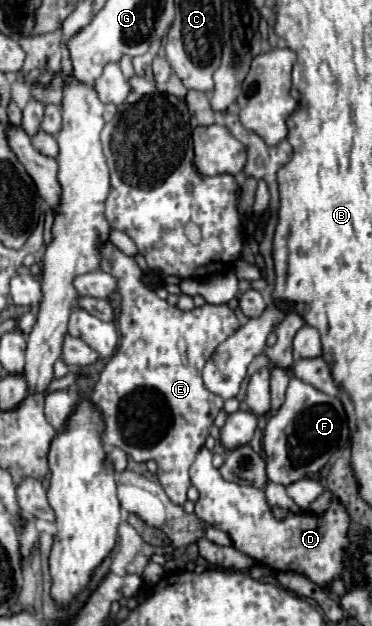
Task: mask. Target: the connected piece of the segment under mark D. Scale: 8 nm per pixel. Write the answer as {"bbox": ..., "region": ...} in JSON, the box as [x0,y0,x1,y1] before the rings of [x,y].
{"bbox":[190,448,348,586],"region":[[[202,448],[198,452],[194,464],[190,466],[190,478],[200,492],[200,498],[196,502],[196,516],[206,524],[226,532],[232,538],[236,550],[280,572],[304,572],[312,582],[320,586],[342,574],[340,560],[342,548],[348,546],[348,512],[338,500],[330,504],[324,516],[300,512],[288,514],[286,520],[278,522],[272,516],[264,490],[224,480],[212,466],[212,452],[208,448]]]}

